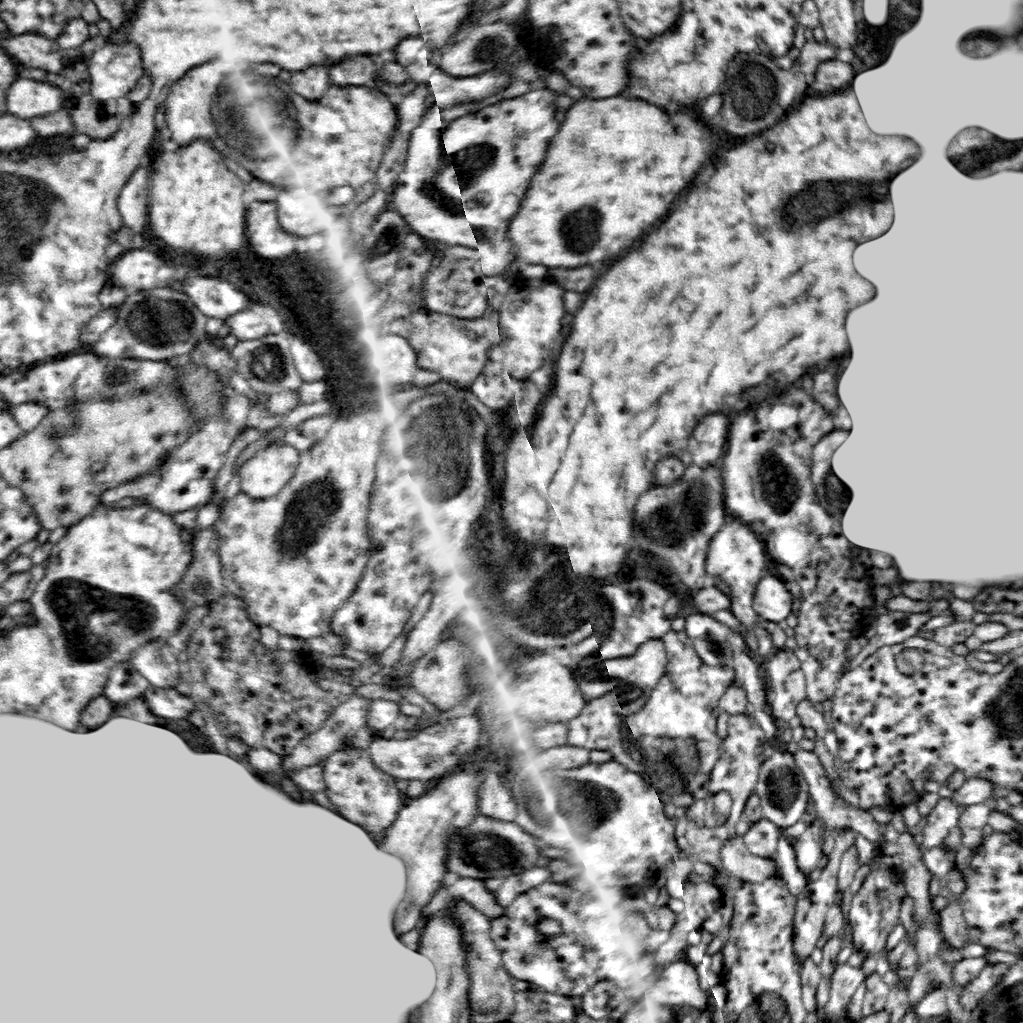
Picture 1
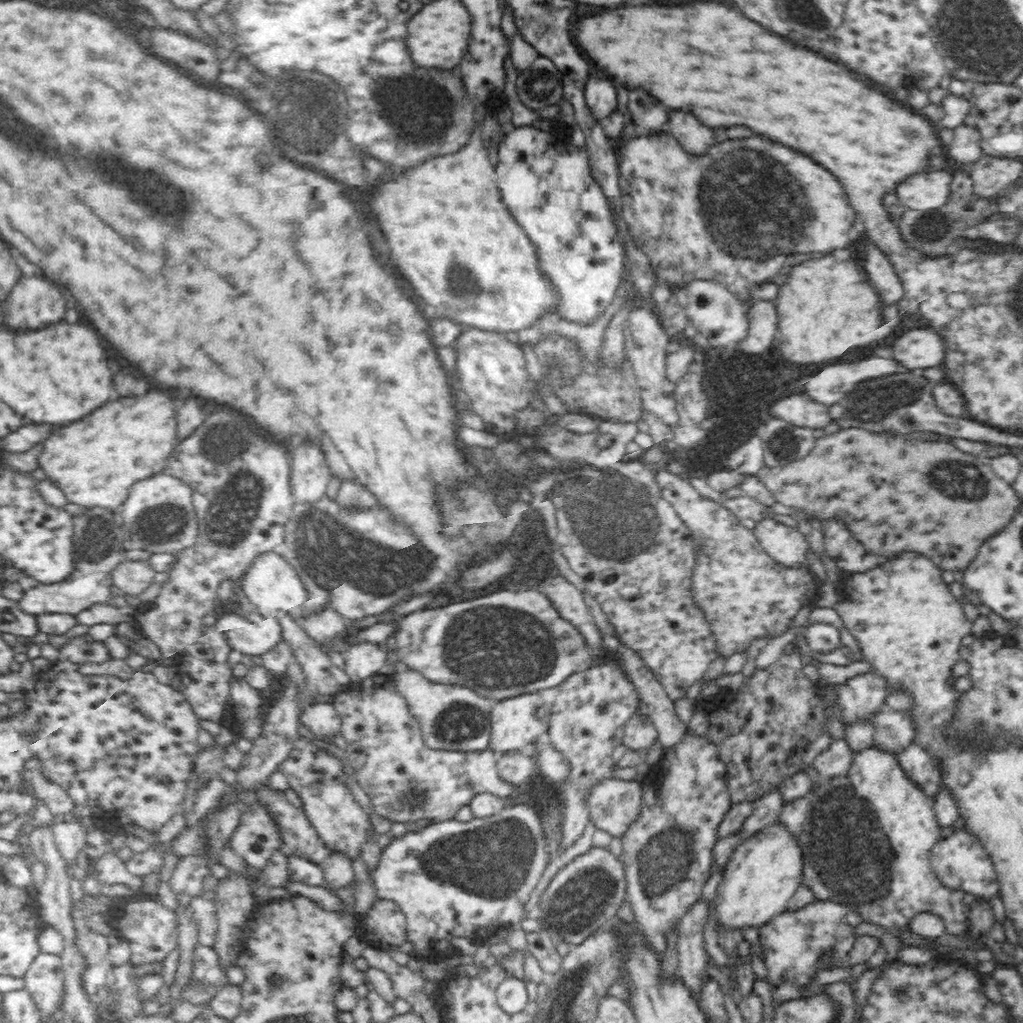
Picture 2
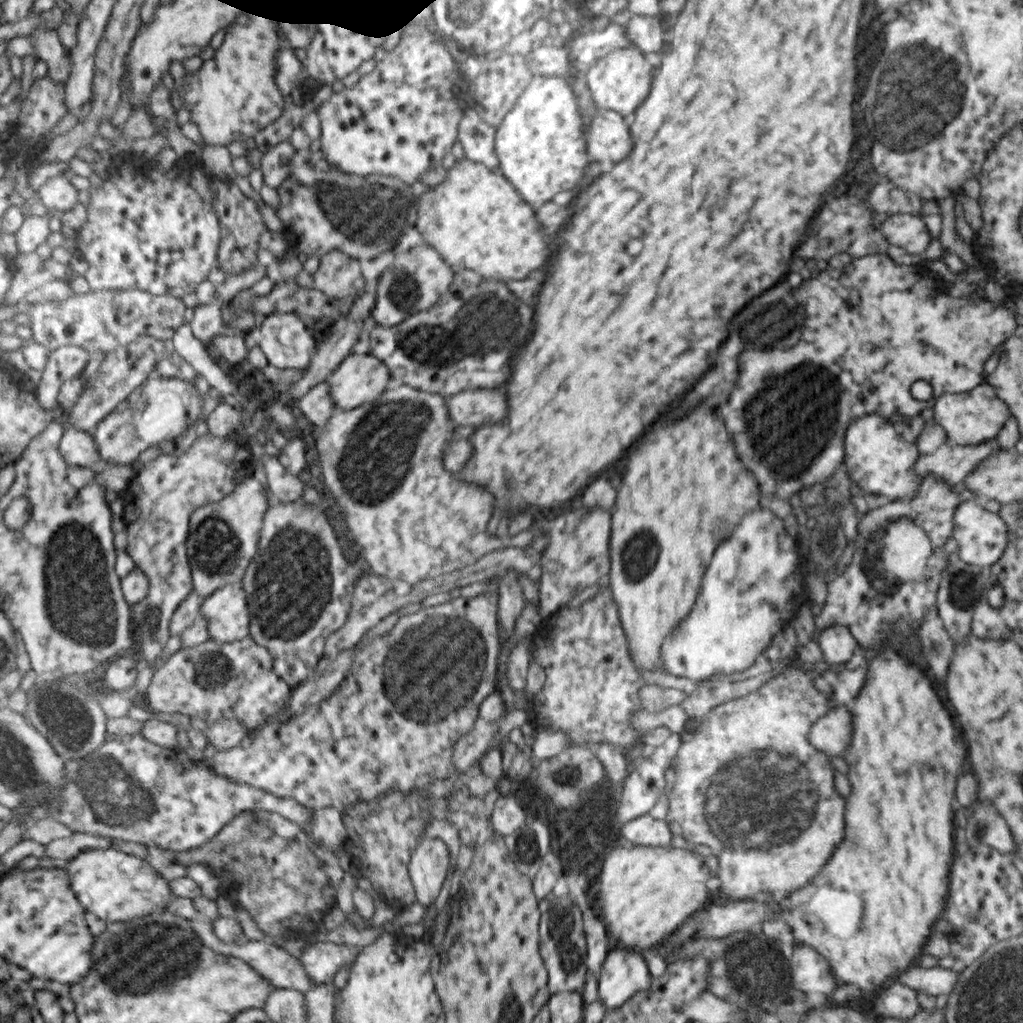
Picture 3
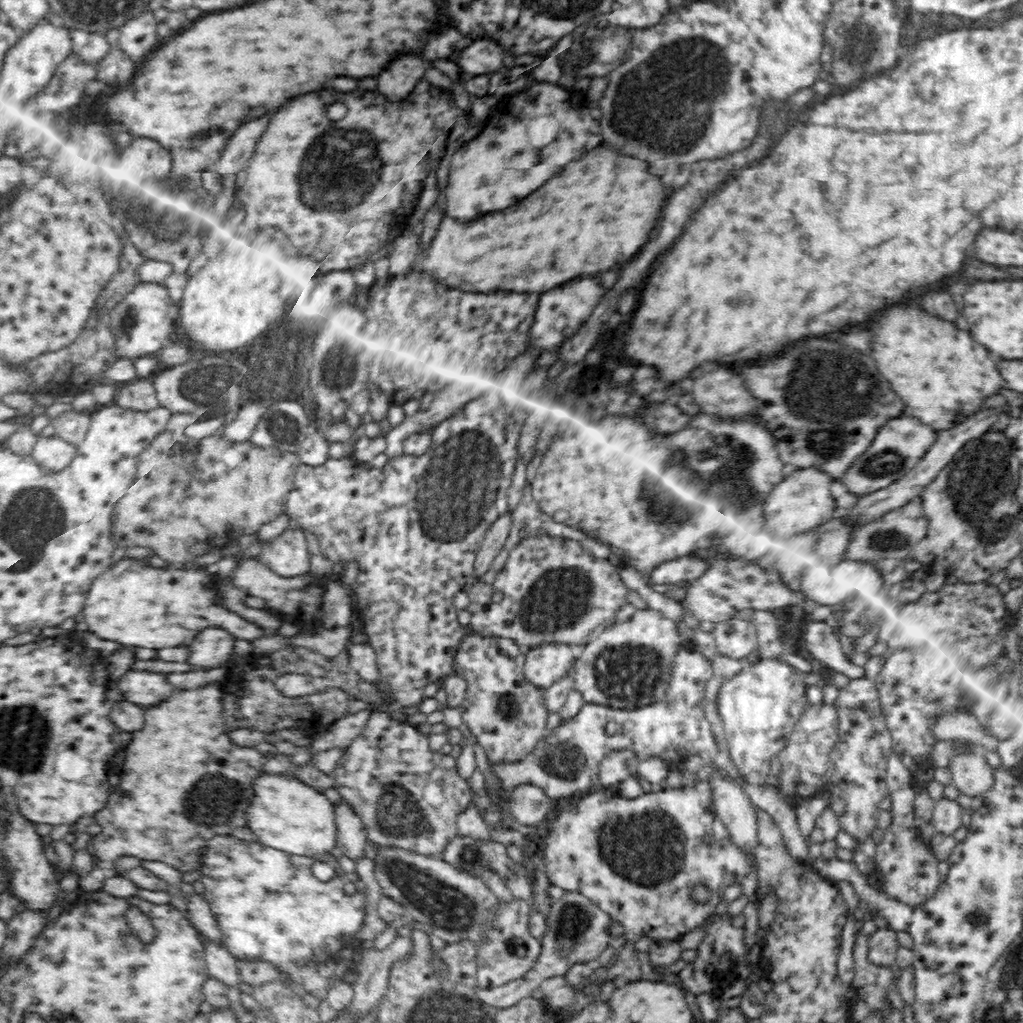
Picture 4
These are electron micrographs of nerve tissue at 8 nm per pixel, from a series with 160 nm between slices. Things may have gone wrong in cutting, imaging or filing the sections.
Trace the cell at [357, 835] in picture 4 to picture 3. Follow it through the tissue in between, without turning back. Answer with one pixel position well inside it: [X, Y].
[67, 849]

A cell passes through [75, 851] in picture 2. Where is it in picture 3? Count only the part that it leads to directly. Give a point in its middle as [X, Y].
[57, 193]

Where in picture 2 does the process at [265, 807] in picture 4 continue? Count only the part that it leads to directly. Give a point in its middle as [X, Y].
[761, 878]

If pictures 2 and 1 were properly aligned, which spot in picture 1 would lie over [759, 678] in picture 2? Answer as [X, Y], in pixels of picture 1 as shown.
[268, 634]

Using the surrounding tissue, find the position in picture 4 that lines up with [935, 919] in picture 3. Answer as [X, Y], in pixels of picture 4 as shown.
[202, 36]

